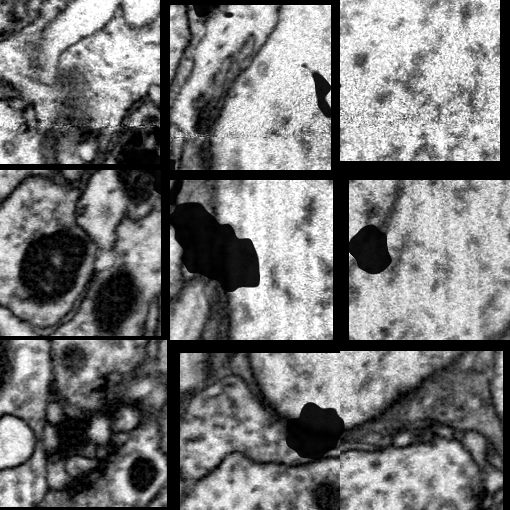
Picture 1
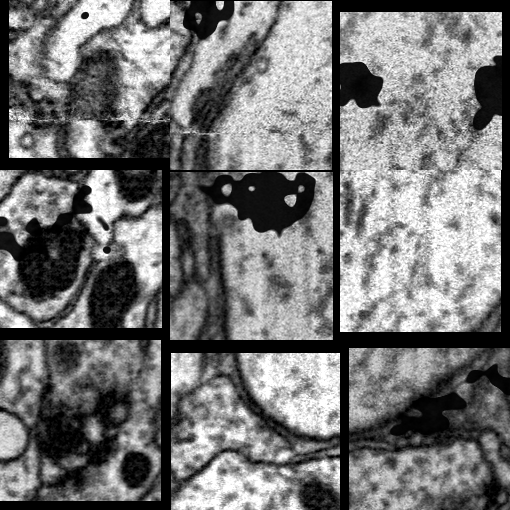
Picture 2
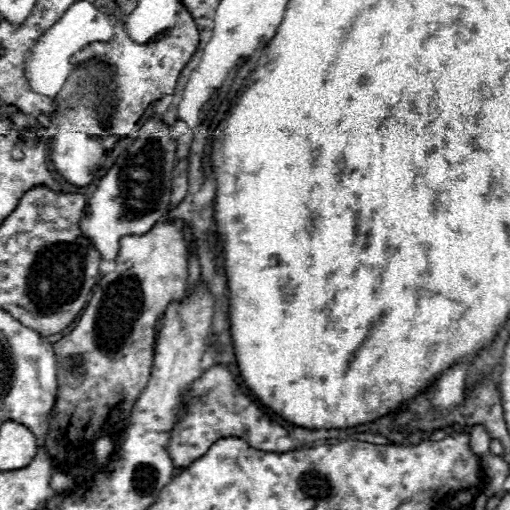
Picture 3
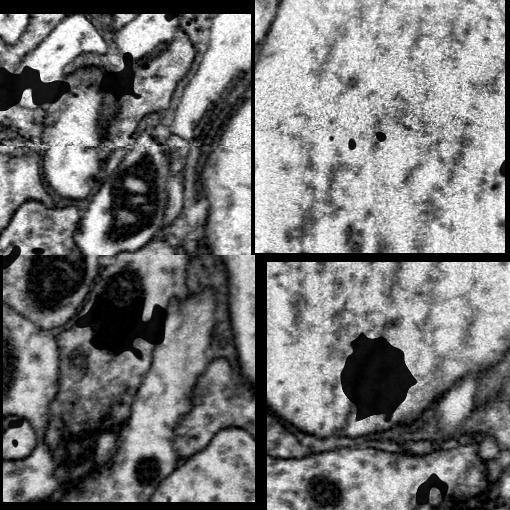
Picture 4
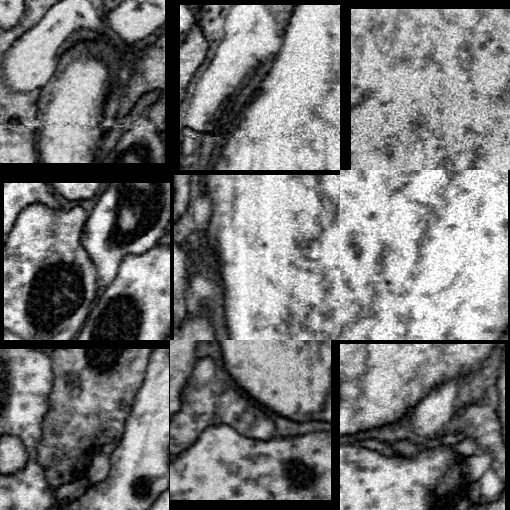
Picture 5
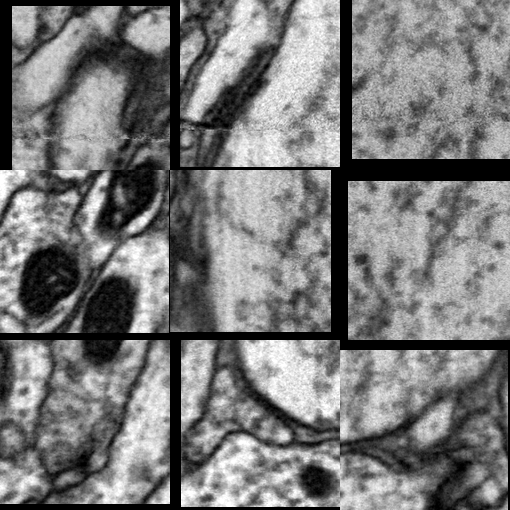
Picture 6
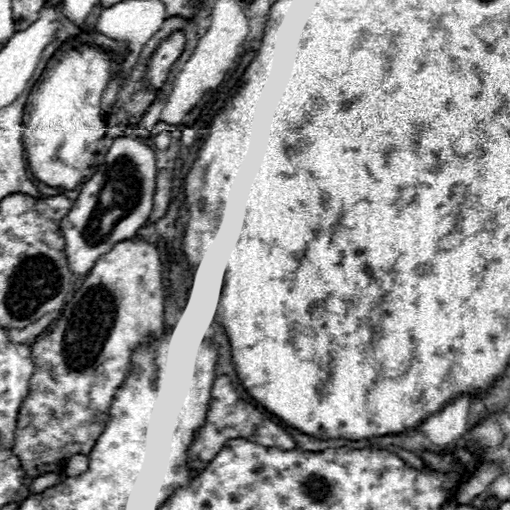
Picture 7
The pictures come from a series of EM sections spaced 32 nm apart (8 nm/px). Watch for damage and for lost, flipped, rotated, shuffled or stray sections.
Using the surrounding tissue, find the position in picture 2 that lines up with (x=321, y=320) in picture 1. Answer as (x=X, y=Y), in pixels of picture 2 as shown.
(x=320, y=312)

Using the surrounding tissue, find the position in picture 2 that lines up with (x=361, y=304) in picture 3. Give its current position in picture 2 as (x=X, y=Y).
(x=351, y=296)

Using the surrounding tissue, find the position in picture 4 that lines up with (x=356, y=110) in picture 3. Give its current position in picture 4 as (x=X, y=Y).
(x=350, y=108)

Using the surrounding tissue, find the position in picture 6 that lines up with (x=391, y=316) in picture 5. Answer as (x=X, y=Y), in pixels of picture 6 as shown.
(x=401, y=328)

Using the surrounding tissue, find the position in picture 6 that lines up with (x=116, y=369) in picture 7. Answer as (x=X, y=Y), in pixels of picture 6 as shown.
(x=131, y=367)

